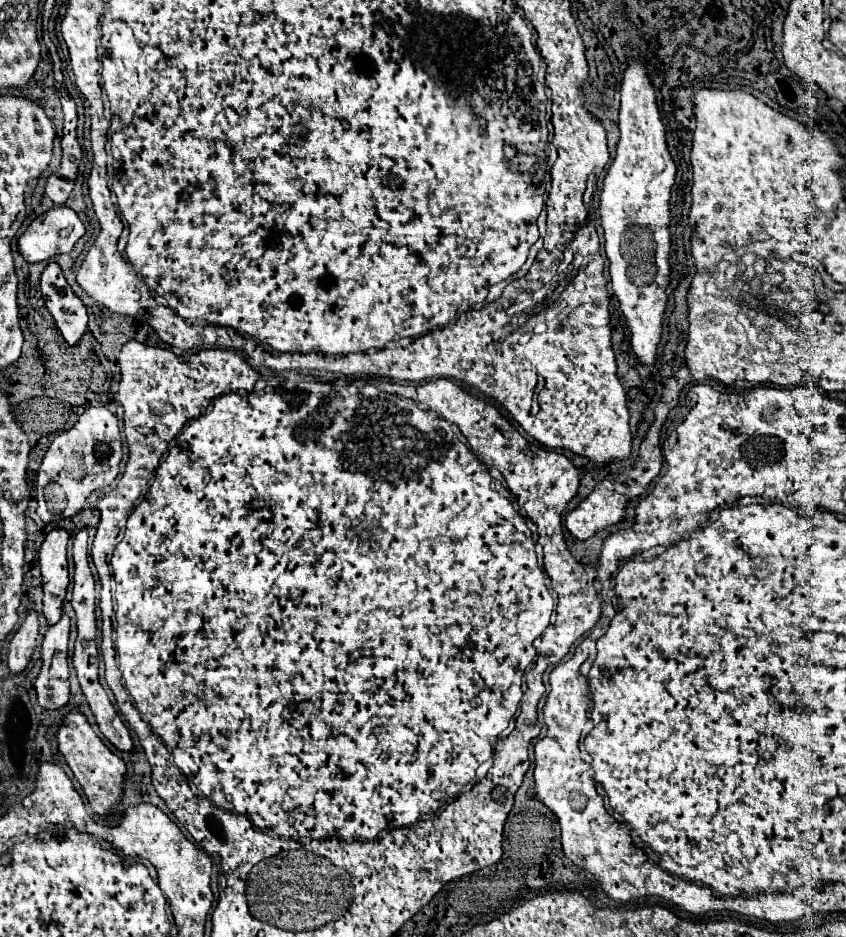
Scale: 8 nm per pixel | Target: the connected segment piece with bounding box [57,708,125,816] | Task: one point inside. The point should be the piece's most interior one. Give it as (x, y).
(100, 773)

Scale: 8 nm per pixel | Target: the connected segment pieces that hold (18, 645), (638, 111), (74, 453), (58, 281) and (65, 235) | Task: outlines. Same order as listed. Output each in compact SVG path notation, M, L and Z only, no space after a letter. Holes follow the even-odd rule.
M31 608L31 610L27 610L25 620L19 626L19 630L9 640L7 664L13 674L19 674L27 666L27 662L37 646L37 642L35 642L37 634L39 634L39 618L37 618L37 612Z
M635 58L623 74L621 84L621 110L619 110L619 144L617 156L611 162L601 192L601 226L605 230L605 254L611 262L611 284L613 292L621 304L621 312L627 318L627 326L631 330L631 346L641 362L655 362L657 344L661 338L661 322L667 304L665 288L669 284L669 198L671 186L675 182L675 164L669 156L665 144L665 126L661 122L657 98L653 86L649 84L647 70Z
M89 406L79 416L77 424L57 434L55 440L49 444L35 478L37 494L43 494L43 486L47 482L51 480L59 482L67 494L67 508L63 510L63 518L71 518L85 506L87 496L93 490L103 490L111 486L111 482L119 474L119 462L121 462L121 436L117 418L105 406ZM99 444L109 446L109 456L97 452Z
M49 262L47 268L41 272L41 292L45 298L45 306L67 344L77 344L87 330L87 310L69 288L59 264Z
M55 206L43 214L39 214L27 228L25 232L19 236L17 248L21 252L21 256L27 262L43 262L49 260L55 254L63 254L63 252L71 252L75 242L85 234L85 226L81 222L81 218L67 206Z

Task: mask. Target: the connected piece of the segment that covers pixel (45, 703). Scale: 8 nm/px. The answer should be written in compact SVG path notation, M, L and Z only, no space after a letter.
M63 612L55 626L49 626L41 642L41 670L35 680L37 702L43 708L55 710L69 700L69 668L67 668L69 616Z

